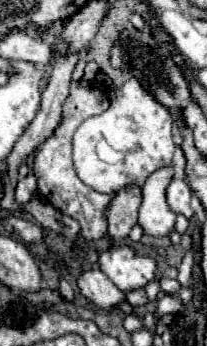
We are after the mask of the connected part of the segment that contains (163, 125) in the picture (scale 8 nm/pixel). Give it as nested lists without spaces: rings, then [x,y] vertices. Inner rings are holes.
[[[131,77],[125,89],[111,95],[111,107],[101,115],[85,119],[73,137],[73,161],[79,179],[101,193],[119,191],[127,185],[143,185],[143,181],[159,167],[169,165],[173,143],[173,115],[163,107],[141,83]]]

